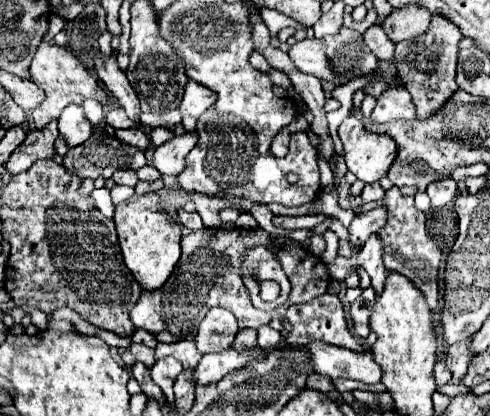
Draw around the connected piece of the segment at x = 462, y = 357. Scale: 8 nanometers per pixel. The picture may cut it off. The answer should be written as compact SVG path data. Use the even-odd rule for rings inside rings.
M470 338L460 344L452 344L446 354L446 366L452 370L450 384L460 384L468 370L468 362L472 360L472 350L470 350L468 342L470 342Z

